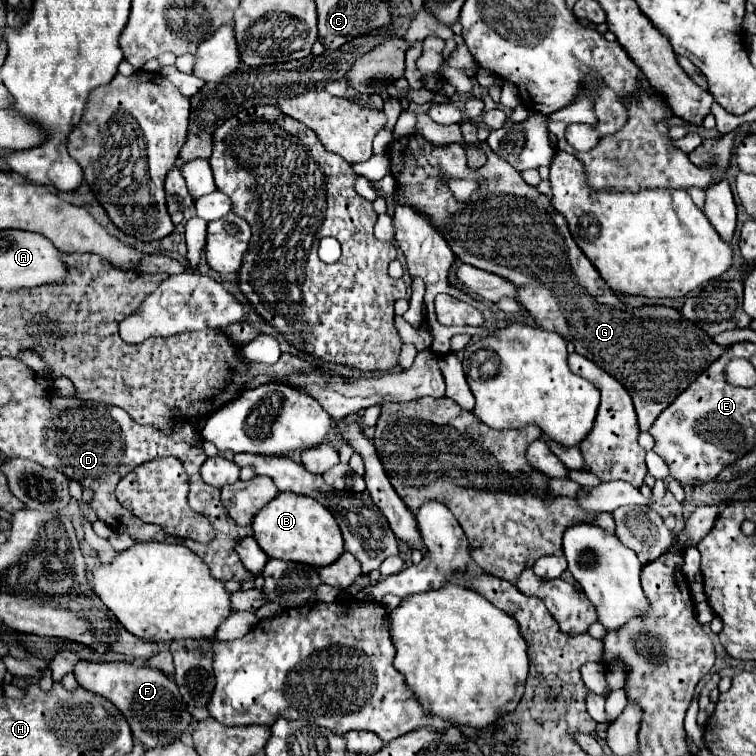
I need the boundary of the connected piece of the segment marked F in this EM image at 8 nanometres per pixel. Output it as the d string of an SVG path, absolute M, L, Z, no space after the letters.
M78 662L74 666L74 676L82 688L110 700L124 714L134 738L146 748L166 746L180 740L180 736L196 722L188 712L186 702L182 702L176 682L172 676L162 674L162 670L128 662Z

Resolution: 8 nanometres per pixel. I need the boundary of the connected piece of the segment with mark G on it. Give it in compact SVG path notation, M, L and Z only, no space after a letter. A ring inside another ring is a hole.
M408 136L392 142L386 154L392 162L392 174L398 182L396 200L422 210L434 226L448 240L452 252L474 268L482 268L494 272L518 286L518 300L530 312L538 326L544 330L554 330L566 340L570 340L578 354L586 356L610 376L614 376L632 396L640 430L648 430L656 416L674 402L678 394L682 394L712 362L716 362L730 346L716 344L702 328L694 326L694 322L682 318L676 308L668 306L640 306L630 308L618 302L616 294L592 266L592 262L582 254L578 244L574 242L568 222L562 214L558 214L548 196L540 194L534 186L526 184L520 172L516 172L506 160L498 158L486 144L478 144L482 152L488 156L482 168L472 170L466 160L466 148L462 144L436 146L424 138ZM454 178L486 178L486 184L476 190L470 200L456 202L448 188L448 180Z

